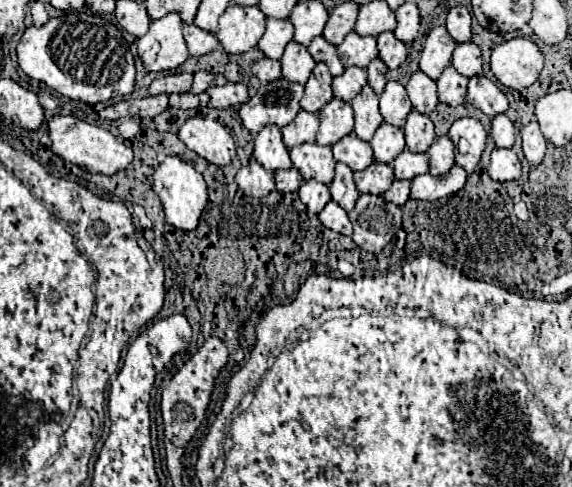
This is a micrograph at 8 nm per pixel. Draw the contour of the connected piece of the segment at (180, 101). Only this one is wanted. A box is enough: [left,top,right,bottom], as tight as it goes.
[169,93,199,109]

